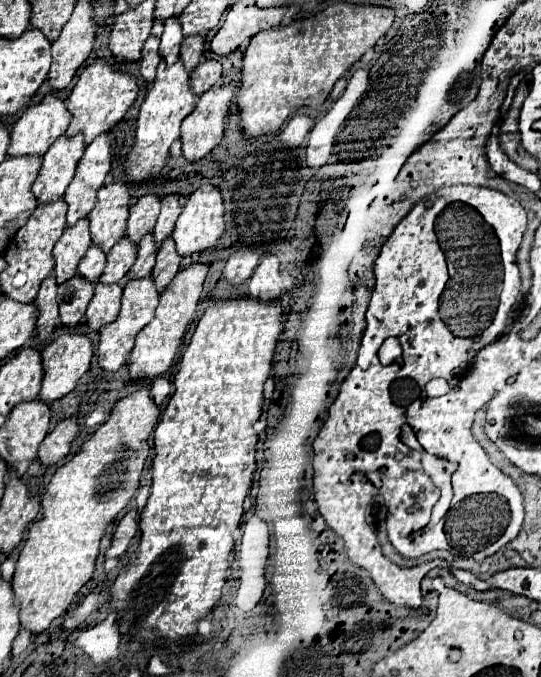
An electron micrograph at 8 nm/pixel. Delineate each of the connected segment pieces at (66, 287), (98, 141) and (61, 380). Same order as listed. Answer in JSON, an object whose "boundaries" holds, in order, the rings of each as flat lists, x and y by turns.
{"boundaries":[[[75,274,65,284,59,284,57,302,59,302,61,322,67,326,79,324,91,298,93,298,93,284,85,280,81,274]],[[103,134,103,136,97,136,83,152,79,164,77,164,77,172,75,172,75,178,73,182,69,184,67,192,65,192,65,202,69,204,69,210,67,210,67,224,75,224,79,218,87,216,97,200,97,190,105,184,105,178,107,178,107,172,111,170,111,142,109,142,109,134]],[[63,332,61,336,57,336,55,340,51,340,45,346,41,356,43,356,45,378,43,378,43,386,41,386,39,398,49,404,49,402,69,394,75,388,75,384,79,382,79,378,89,370,89,362,91,362,91,356,93,356,93,342,91,342,89,334]]]}

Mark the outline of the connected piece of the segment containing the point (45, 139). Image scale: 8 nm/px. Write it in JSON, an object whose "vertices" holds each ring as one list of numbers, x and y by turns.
{"vertices":[[59,92,47,94,39,104,27,106,11,130,11,156,45,154,67,130,71,114]]}

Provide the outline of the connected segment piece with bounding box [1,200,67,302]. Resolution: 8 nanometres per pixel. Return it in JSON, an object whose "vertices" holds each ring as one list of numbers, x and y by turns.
{"vertices":[[49,202,39,204,29,218,29,222,15,234,9,250,5,250,5,260,9,266,1,272,1,290,5,296,17,302,33,302,43,278,47,278,53,270,53,246,65,230,65,202]]}

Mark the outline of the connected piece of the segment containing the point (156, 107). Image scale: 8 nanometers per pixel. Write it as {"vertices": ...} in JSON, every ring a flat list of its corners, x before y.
{"vertices":[[161,60,157,66,157,78,153,82,153,88,147,92,145,102,141,104,139,118,137,118,135,144,133,144,133,150,129,152,129,162,125,164,133,182,143,182,163,168,169,156,169,146,173,144,173,140,179,138,181,120,191,112,197,100,199,96,191,90,189,74,185,72,185,66,181,64,181,60,177,60,173,66,167,66,165,60]]}

